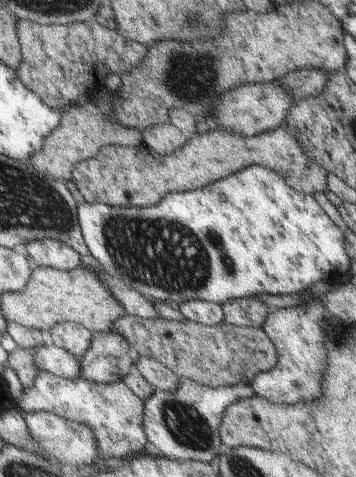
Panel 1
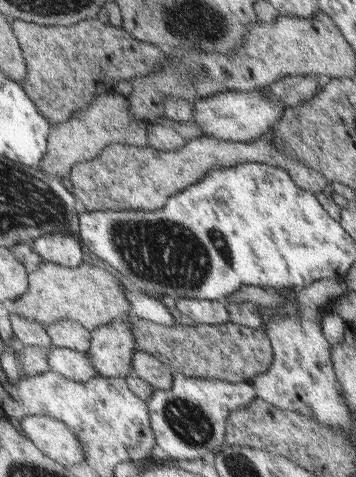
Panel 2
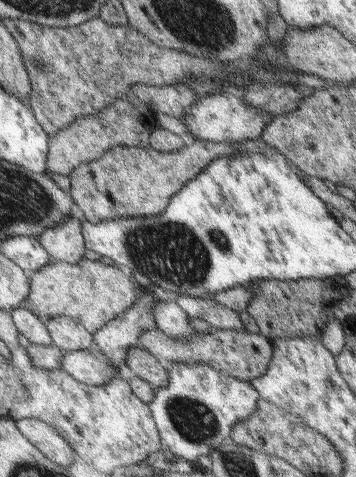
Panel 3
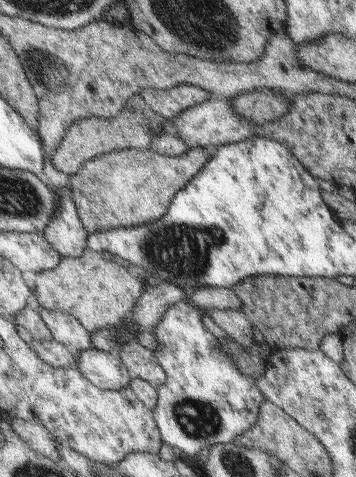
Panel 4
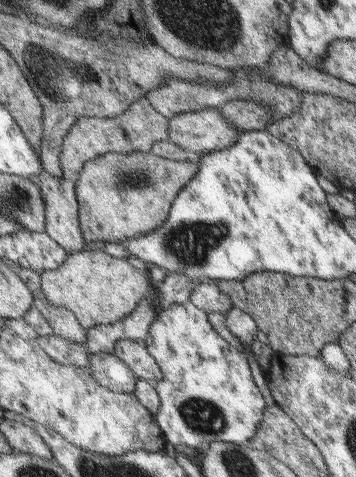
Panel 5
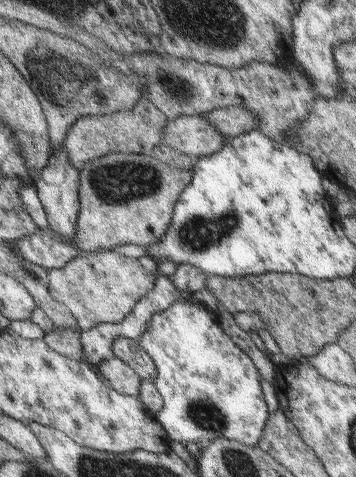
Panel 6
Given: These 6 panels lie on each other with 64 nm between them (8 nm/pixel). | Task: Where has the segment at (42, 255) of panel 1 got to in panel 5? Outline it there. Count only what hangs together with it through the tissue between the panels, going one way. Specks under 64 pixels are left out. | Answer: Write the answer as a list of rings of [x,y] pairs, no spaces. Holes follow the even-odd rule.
[[[41,172],[39,188],[45,196],[45,234],[53,242],[57,242],[67,252],[67,256],[85,250],[87,242],[79,226],[75,180],[71,176],[63,176],[63,180],[57,180]]]

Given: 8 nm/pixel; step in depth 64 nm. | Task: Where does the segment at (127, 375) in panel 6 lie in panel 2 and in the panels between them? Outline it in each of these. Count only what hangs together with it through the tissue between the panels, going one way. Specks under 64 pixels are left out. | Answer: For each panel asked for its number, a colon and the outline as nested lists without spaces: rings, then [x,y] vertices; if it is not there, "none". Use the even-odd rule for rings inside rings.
2: [[[49,348],[47,366],[49,366],[49,372],[61,374],[67,380],[79,380],[85,384],[95,378],[95,368],[91,366],[89,358],[85,354],[71,352],[65,348]]]
3: [[[95,346],[83,352],[69,352],[69,354],[61,352],[59,370],[67,372],[81,384],[95,384],[95,386],[107,384],[117,376],[117,370]]]
4: [[[89,348],[79,352],[73,370],[77,370],[85,380],[89,380],[97,388],[113,388],[123,390],[129,388],[131,376],[125,364],[119,358],[119,350],[113,348],[111,352],[103,352],[97,348]]]
5: [[[87,350],[87,360],[89,364],[85,368],[103,388],[109,388],[111,392],[129,392],[129,394],[135,390],[137,382],[135,374],[115,354],[91,354]]]

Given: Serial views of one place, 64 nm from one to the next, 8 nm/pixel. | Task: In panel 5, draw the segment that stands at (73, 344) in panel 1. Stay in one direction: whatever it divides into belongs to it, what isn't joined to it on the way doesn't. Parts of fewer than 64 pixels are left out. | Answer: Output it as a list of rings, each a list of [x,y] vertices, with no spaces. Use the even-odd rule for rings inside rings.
[[[9,264],[17,274],[19,278],[23,278],[29,288],[31,288],[31,294],[35,296],[35,304],[33,308],[37,308],[41,312],[41,316],[45,318],[45,322],[51,326],[53,330],[53,336],[59,336],[67,342],[73,342],[73,344],[79,344],[83,346],[87,342],[87,330],[79,324],[79,320],[75,318],[73,312],[69,312],[67,308],[53,308],[43,292],[41,292],[41,280],[39,280],[39,274],[37,272],[31,272],[31,270],[25,270],[21,266],[15,266],[15,264]]]

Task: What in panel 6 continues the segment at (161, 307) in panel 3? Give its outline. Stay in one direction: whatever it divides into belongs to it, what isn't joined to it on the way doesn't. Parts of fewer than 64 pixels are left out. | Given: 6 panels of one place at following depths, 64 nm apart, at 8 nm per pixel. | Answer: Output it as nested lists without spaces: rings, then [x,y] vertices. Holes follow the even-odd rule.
[[[175,302],[165,312],[159,312],[151,318],[149,328],[143,332],[143,338],[137,338],[141,348],[155,362],[157,376],[153,380],[161,400],[163,410],[157,414],[159,424],[167,428],[167,436],[173,442],[187,446],[189,442],[215,442],[215,440],[237,440],[255,448],[261,440],[265,428],[265,402],[257,386],[257,372],[253,380],[251,360],[239,352],[239,348],[219,330],[211,314],[203,306],[191,302]]]

